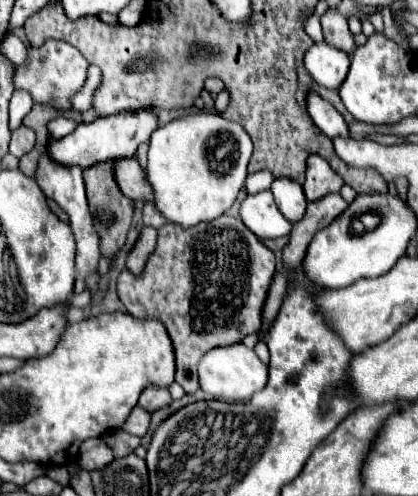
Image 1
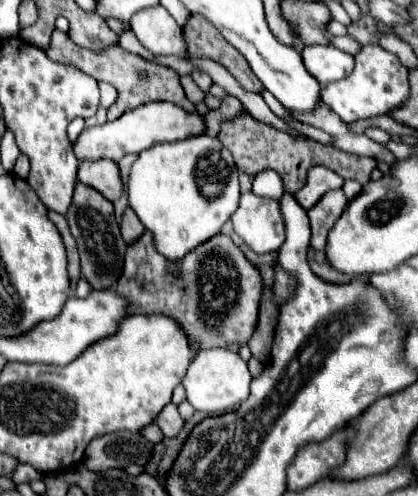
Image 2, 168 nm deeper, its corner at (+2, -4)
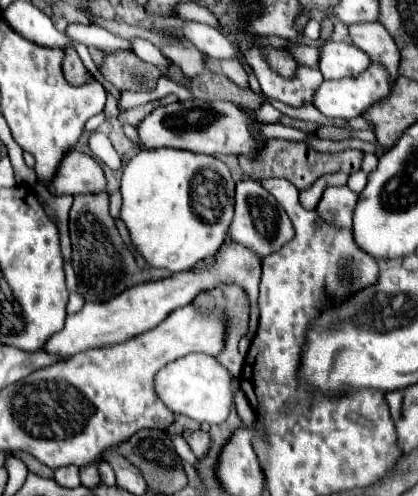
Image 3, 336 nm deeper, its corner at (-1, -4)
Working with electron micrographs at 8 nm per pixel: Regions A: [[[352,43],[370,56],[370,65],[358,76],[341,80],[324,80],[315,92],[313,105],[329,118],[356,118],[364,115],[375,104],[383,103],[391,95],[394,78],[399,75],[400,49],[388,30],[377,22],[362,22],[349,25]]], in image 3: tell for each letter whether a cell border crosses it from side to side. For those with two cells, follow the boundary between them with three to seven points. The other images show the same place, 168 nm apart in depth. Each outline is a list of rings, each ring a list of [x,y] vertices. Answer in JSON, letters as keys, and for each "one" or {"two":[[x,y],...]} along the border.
{"A":{"two":[[371,61],[378,60],[386,67],[393,78]]}}

